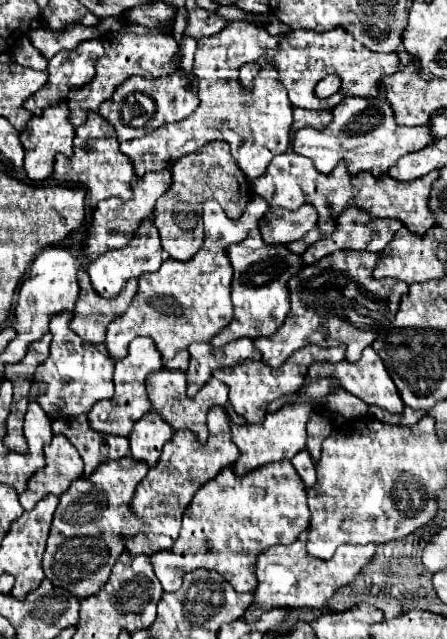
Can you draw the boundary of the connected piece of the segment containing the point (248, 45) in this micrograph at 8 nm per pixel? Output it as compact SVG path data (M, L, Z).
M229 22L221 32L197 40L195 66L193 74L198 77L198 96L201 104L197 110L185 118L185 122L175 122L173 126L161 126L153 134L123 142L121 152L131 158L135 176L141 178L147 172L161 172L175 160L185 154L201 152L201 148L214 140L226 141L237 165L248 180L265 174L265 166L273 156L283 154L291 142L291 124L293 124L293 106L285 94L285 88L275 80L275 86L265 86L271 82L273 66L265 66L267 82L255 84L253 90L245 90L237 82L239 68L245 62L259 62L269 50L279 46L279 38L271 36L265 28L249 22Z

